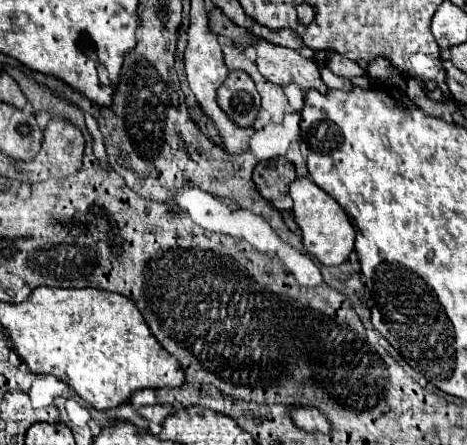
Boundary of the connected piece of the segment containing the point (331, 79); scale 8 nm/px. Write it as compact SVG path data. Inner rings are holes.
M319 67L319 69L321 69L321 75L323 75L325 83L329 85L329 89L343 89L343 91L353 89L353 85L351 85L351 81L349 81L349 79L343 79L343 77L339 77L339 75L331 73L327 67Z

